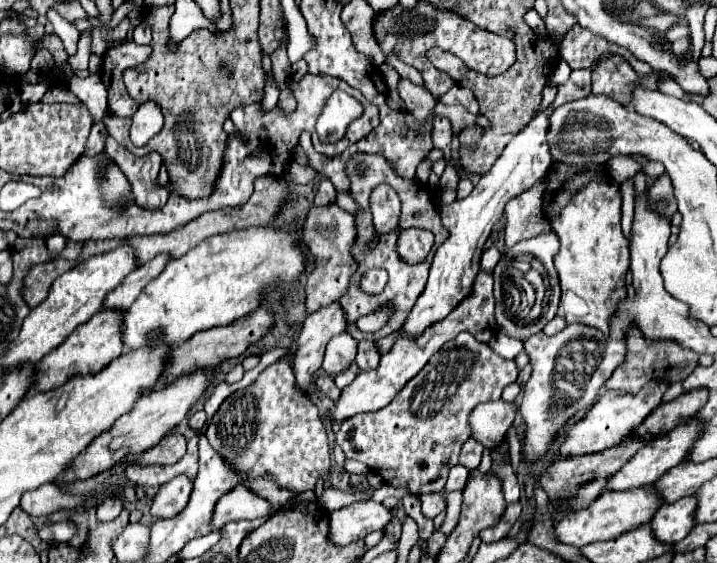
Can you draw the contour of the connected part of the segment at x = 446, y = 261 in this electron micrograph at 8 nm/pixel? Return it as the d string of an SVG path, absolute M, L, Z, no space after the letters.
M573 70L571 78L565 84L559 84L557 100L549 106L549 110L535 116L531 120L531 124L527 128L523 128L523 132L519 132L515 136L515 140L511 140L507 144L507 148L503 150L503 154L499 156L495 166L487 174L481 176L481 180L477 182L473 192L463 200L455 200L453 204L439 208L443 226L449 230L449 238L437 248L427 286L425 286L423 294L417 298L405 324L401 326L399 338L419 338L431 324L443 320L459 302L463 302L465 296L471 296L475 276L479 274L479 260L481 260L485 242L487 242L495 222L501 218L507 200L515 198L523 190L531 188L551 168L551 154L549 154L549 146L547 146L547 126L549 126L547 118L549 118L551 110L559 104L579 100L589 94L591 94L591 70Z

